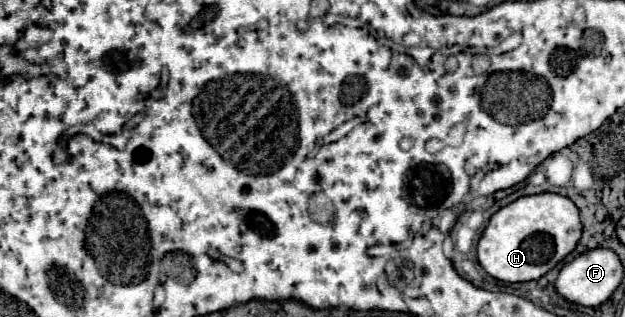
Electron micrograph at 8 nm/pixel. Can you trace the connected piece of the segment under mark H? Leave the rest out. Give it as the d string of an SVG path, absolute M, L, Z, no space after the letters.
M556 193L526 195L492 215L478 241L478 261L486 273L506 283L540 279L576 249L580 235L580 211L568 197Z

